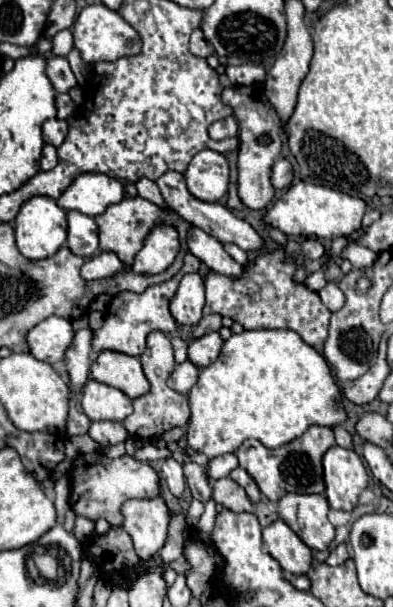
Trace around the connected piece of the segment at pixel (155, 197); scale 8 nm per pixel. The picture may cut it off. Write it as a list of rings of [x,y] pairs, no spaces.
[[[142,178],[142,180],[138,180],[138,182],[136,182],[136,188],[138,188],[138,196],[142,196],[142,198],[150,200],[152,204],[156,204],[156,206],[160,206],[160,208],[164,208],[164,210],[170,210],[170,208],[168,208],[168,204],[164,202],[162,194],[158,192],[156,182]]]

